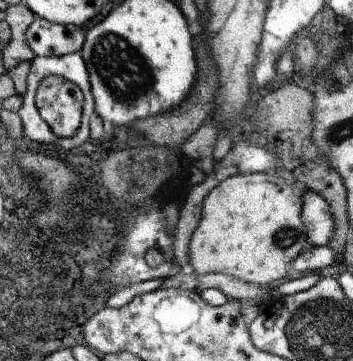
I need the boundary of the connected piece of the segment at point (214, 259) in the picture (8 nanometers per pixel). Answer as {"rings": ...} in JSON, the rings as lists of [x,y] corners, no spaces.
{"rings":[[[275,172],[244,173],[226,177],[204,198],[199,225],[189,243],[188,262],[197,274],[219,273],[247,284],[273,284],[290,276],[291,264],[307,246],[308,237],[302,220],[303,198],[296,185],[287,184]]]}

